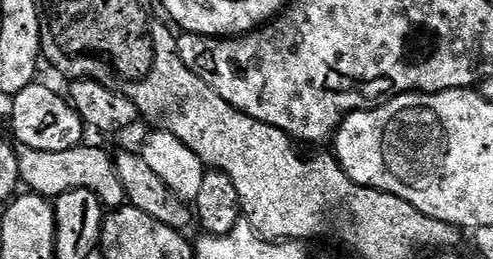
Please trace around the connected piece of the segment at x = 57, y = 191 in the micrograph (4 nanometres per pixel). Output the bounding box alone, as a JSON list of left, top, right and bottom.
[16,144,127,209]

